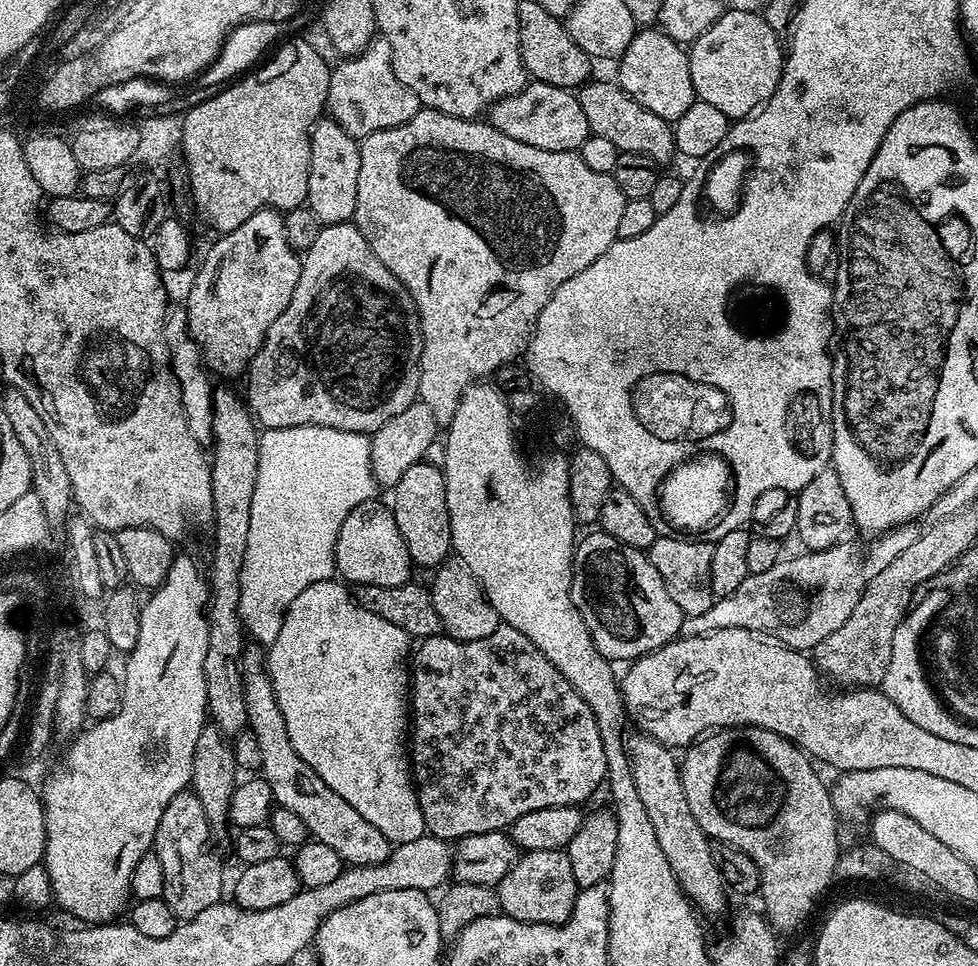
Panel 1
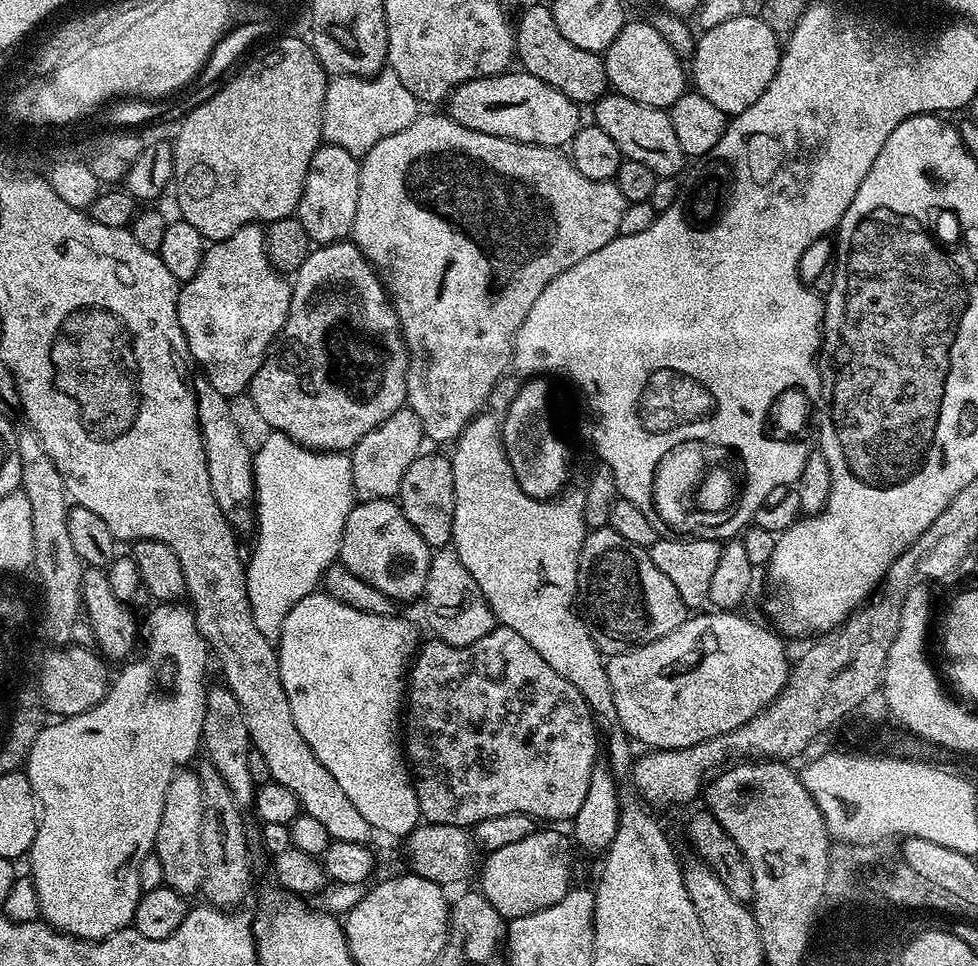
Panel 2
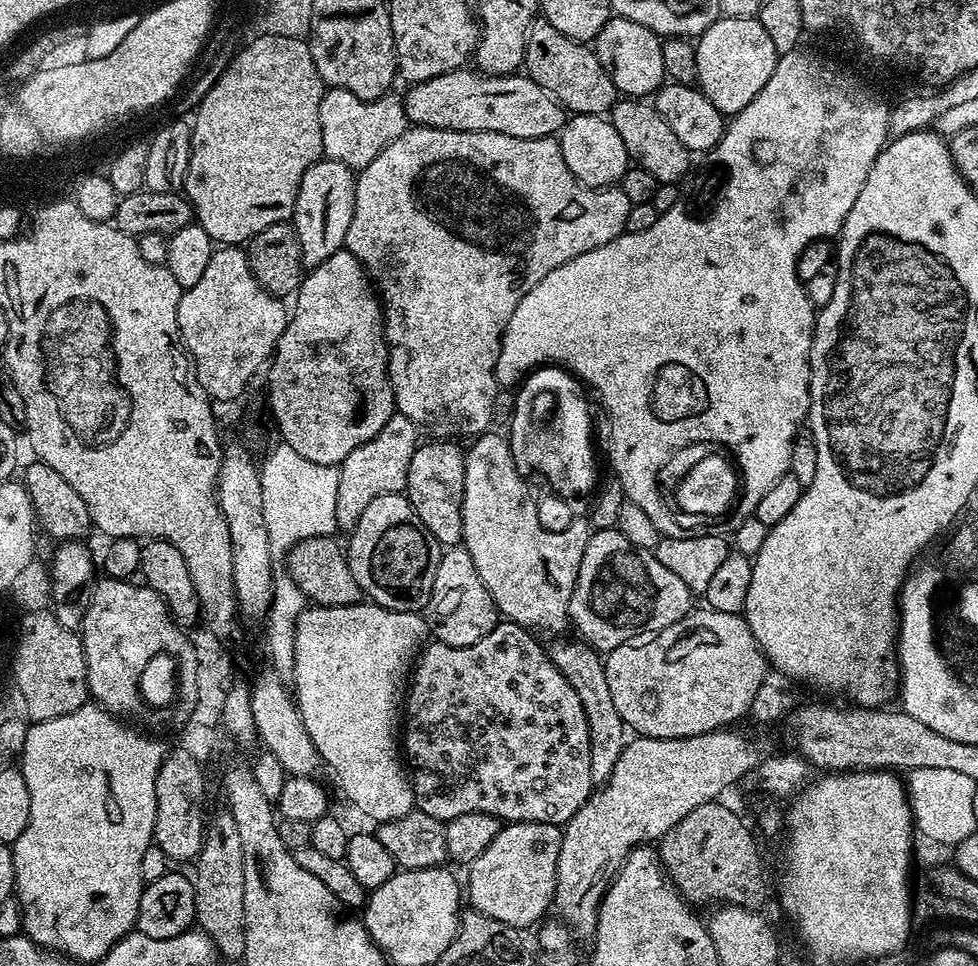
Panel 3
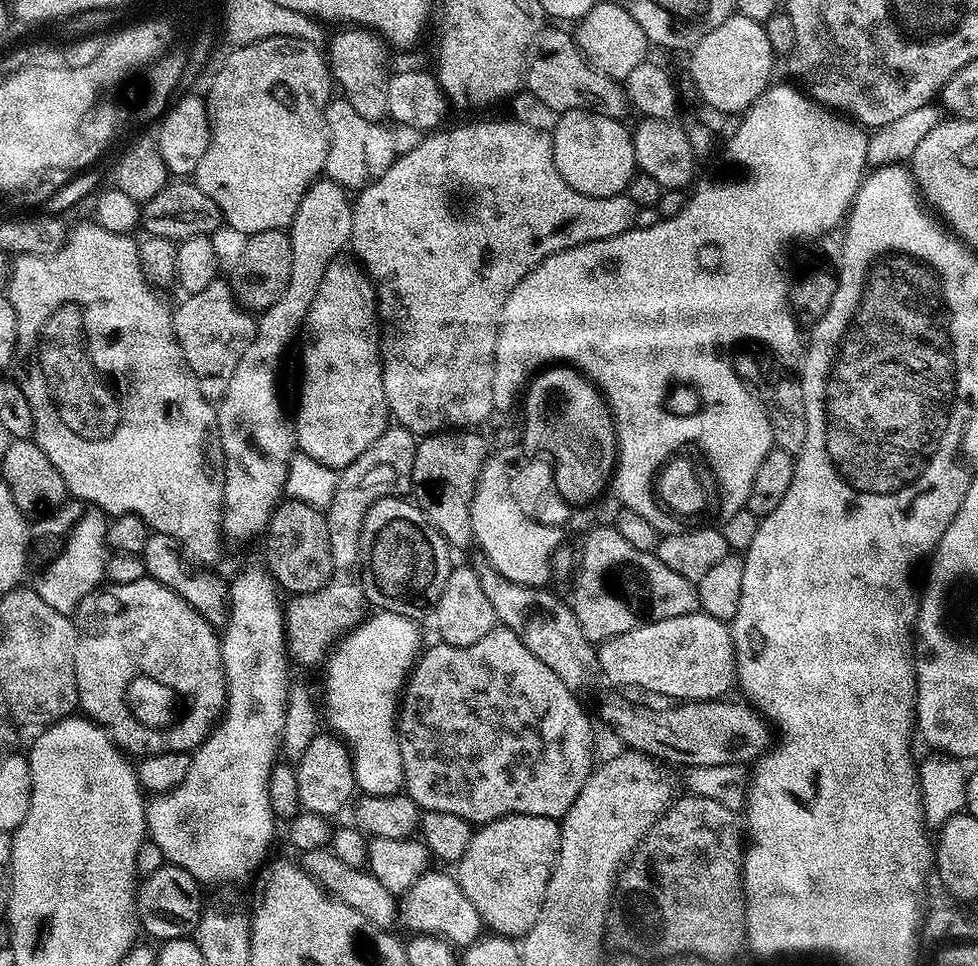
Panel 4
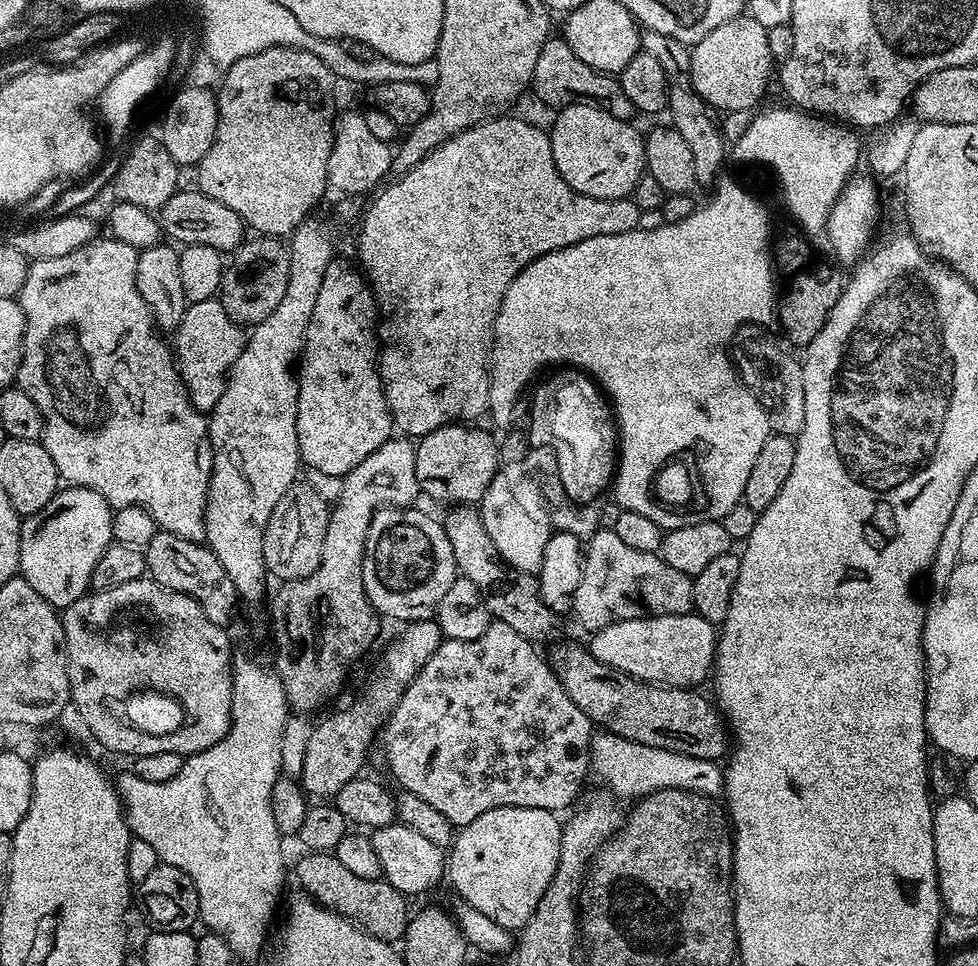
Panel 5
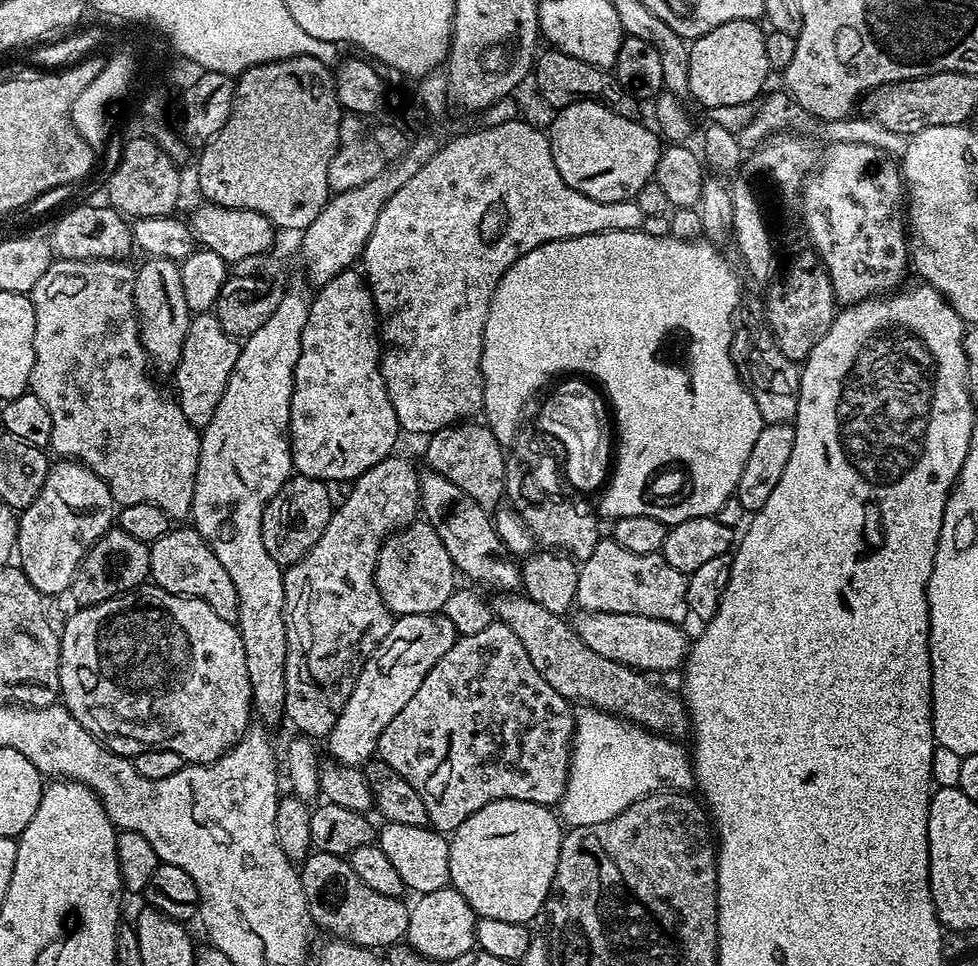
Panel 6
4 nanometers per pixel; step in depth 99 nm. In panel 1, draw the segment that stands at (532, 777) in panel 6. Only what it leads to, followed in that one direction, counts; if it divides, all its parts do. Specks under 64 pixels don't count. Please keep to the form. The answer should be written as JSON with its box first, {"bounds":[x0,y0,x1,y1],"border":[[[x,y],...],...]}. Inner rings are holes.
{"bounds":[410,623,608,842],"border":[[[501,623],[486,638],[477,640],[455,640],[447,634],[425,636],[415,645],[410,656],[410,771],[414,777],[416,797],[422,810],[424,827],[427,835],[437,836],[440,840],[459,842],[467,836],[477,836],[487,832],[498,832],[511,829],[512,823],[522,814],[530,810],[546,810],[550,806],[584,806],[584,803],[605,783],[608,767],[606,766],[606,750],[602,750],[602,734],[598,734],[598,722],[594,722],[594,714],[586,702],[582,702],[582,694],[562,678],[562,674],[522,634],[522,630],[514,630],[508,624]]]}

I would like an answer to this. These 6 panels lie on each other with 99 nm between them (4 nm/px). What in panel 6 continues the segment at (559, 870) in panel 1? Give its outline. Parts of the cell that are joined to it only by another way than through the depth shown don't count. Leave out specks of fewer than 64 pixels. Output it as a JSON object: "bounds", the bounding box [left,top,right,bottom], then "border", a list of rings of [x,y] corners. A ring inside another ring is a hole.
{"bounds":[450,800,562,925],"border":[[[495,800],[486,806],[482,806],[482,810],[478,810],[474,814],[470,814],[470,818],[466,818],[466,822],[462,822],[462,826],[458,826],[456,831],[450,836],[450,884],[462,894],[462,898],[466,898],[466,902],[475,910],[477,917],[485,920],[497,920],[498,922],[518,922],[519,924],[531,925],[532,919],[536,915],[545,911],[548,894],[552,890],[554,882],[554,874],[558,866],[558,854],[560,853],[560,838],[562,835],[562,824],[558,819],[557,813],[553,811],[549,805],[535,804],[534,802],[526,802],[525,800]]]}

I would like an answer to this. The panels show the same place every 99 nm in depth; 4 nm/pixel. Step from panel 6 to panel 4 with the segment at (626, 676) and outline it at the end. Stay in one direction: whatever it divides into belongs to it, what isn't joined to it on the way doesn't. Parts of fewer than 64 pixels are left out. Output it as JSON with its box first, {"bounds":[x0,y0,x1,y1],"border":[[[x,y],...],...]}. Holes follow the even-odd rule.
{"bounds":[604,699,774,769],"border":[[[732,699],[689,700],[677,703],[673,712],[635,708],[620,700],[617,704],[605,706],[604,718],[616,731],[625,749],[644,752],[669,765],[688,764],[689,769],[727,764],[751,765],[773,747],[774,728],[751,703],[739,704]]]}

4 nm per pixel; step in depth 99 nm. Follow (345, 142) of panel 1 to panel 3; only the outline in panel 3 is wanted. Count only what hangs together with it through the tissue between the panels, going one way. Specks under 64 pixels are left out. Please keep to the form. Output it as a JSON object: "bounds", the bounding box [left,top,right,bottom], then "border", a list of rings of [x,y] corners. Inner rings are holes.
{"bounds":[290,158,356,269],"border":[[[321,158],[302,174],[290,223],[298,234],[302,258],[309,269],[317,268],[330,254],[344,248],[346,230],[350,230],[350,218],[354,218],[355,201],[356,176],[342,162]]]}

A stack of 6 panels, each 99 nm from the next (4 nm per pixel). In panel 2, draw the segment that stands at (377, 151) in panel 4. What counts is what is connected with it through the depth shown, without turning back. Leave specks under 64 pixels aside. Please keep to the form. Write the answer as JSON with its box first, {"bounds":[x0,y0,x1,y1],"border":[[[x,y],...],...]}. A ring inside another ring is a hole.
{"bounds":[321,70,418,158],"border":[[[383,70],[375,76],[333,76],[329,79],[326,98],[324,99],[324,109],[322,110],[322,130],[321,137],[327,143],[334,146],[342,146],[352,156],[362,158],[382,138],[390,138],[390,134],[398,134],[398,130],[406,130],[410,122],[414,122],[418,115],[418,101],[406,86],[402,86],[402,78],[394,74],[391,70]]]}

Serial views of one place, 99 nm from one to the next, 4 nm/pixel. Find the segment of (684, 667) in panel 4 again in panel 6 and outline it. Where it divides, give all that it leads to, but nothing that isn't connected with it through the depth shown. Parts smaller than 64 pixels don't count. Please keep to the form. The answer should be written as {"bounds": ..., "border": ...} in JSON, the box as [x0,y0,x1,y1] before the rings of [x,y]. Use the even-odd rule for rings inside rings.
{"bounds":[574,612,690,674],"border":[[[584,612],[574,620],[574,627],[582,642],[586,642],[586,646],[590,646],[594,654],[602,654],[602,658],[610,658],[645,674],[668,672],[671,668],[679,669],[690,647],[690,636],[683,632],[685,629],[681,625],[638,614]]]}

